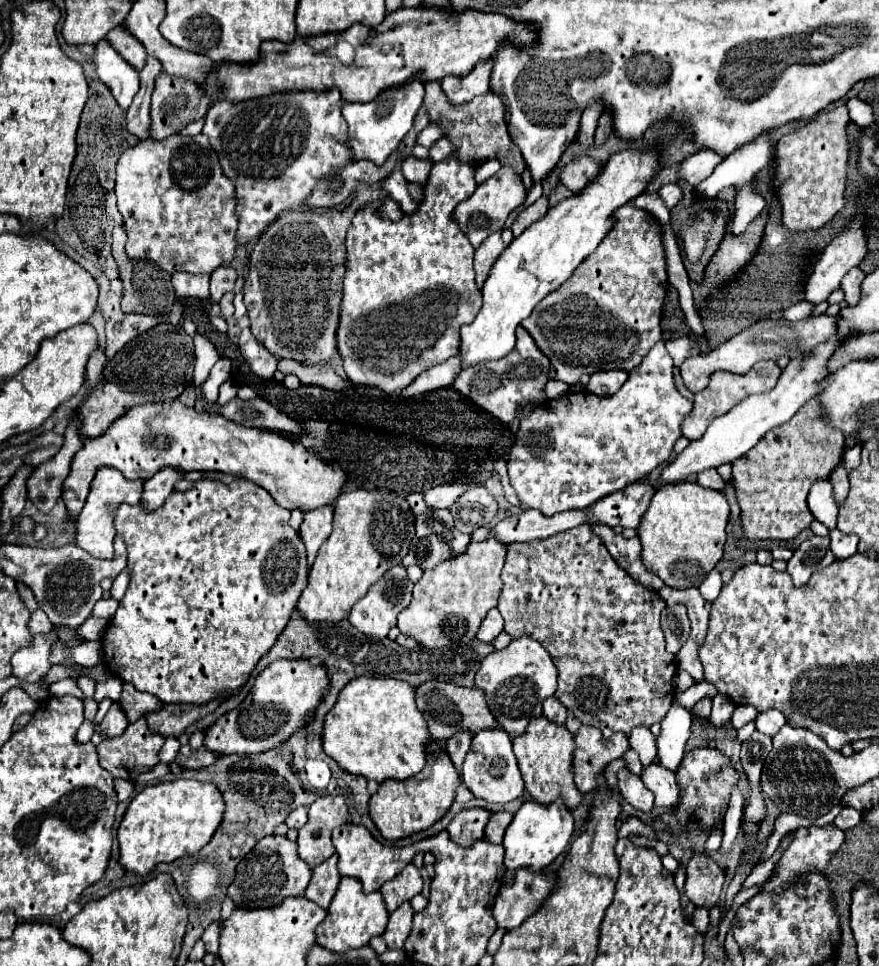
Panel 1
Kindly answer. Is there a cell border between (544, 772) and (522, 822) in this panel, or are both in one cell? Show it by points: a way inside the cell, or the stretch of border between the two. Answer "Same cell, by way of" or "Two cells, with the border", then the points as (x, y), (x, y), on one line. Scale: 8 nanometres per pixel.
Two cells, with the border (527, 799), (545, 806), (550, 806), (551, 804), (553, 804), (553, 802), (556, 802), (556, 799), (562, 798), (564, 805), (571, 811)

